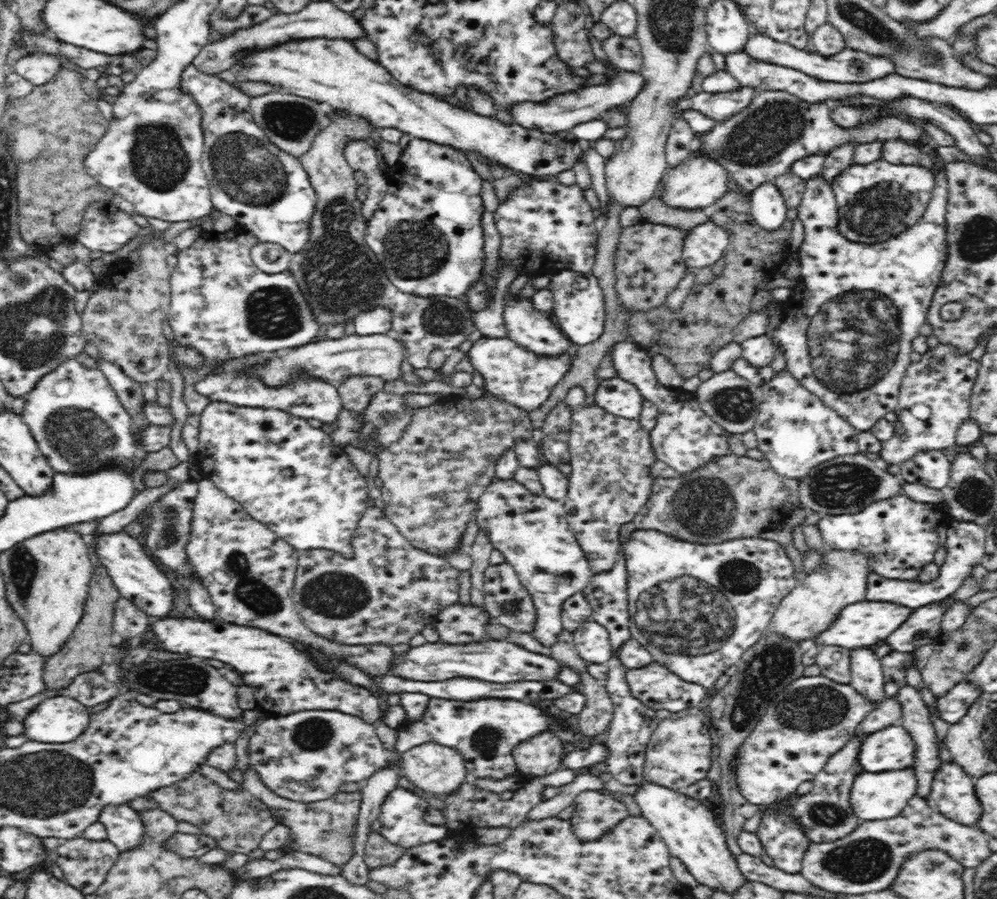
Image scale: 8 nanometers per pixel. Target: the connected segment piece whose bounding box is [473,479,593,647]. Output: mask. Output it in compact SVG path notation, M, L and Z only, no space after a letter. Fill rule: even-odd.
M496 479L481 494L473 516L478 528L484 529L494 548L504 554L506 563L513 567L520 582L532 597L536 607L536 624L531 635L544 646L551 647L564 629L561 617L563 602L576 592L581 592L593 575L588 559L570 528L565 503L548 498L546 495L536 495L514 479Z

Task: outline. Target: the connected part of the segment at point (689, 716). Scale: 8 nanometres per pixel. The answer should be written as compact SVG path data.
M698 707L671 713L668 719L659 721L658 726L650 737L650 742L647 744L643 781L679 791L679 788L684 788L706 779L712 766L713 747L712 738L710 738L707 726L705 715Z

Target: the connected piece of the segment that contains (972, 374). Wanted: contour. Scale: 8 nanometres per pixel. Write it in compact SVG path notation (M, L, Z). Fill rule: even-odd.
M939 344L923 354L920 362L911 363L901 380L899 403L895 410L898 430L891 440L881 444L879 464L883 467L901 465L920 451L953 447L960 426L969 418L978 368L980 360L971 360L968 352L958 350L953 344Z

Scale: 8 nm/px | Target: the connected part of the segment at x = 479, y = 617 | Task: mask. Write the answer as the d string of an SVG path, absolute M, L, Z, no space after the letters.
M471 603L450 604L442 608L435 619L434 627L442 643L466 644L491 639L486 635L486 626L490 624L487 622L490 619L487 610Z

